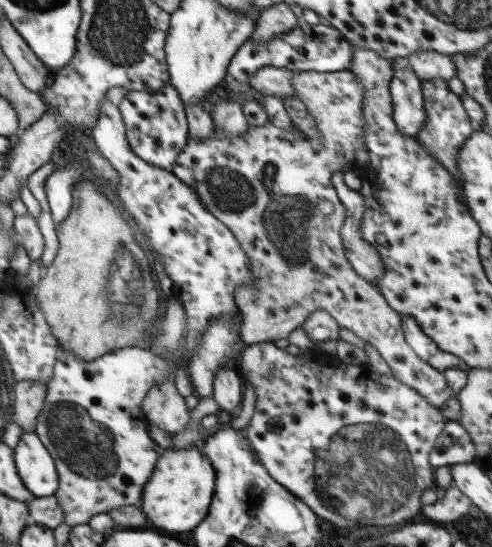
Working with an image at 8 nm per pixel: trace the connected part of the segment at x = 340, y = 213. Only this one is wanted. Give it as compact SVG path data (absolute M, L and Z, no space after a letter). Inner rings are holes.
M349 69L342 71L334 71L330 73L320 73L311 71L298 71L294 73L292 77L292 86L296 90L296 95L309 109L309 113L312 115L316 122L317 130L320 133L319 139L310 138L303 134L300 137L276 137L276 127L272 123L266 123L262 126L249 125L248 129L244 133L238 133L236 137L228 138L222 131L218 131L214 127L212 135L208 135L204 141L197 141L189 137L189 141L186 144L184 151L177 157L177 163L172 168L172 173L176 174L186 185L190 185L197 191L202 202L208 207L208 209L217 217L232 233L234 237L238 239L238 243L242 245L244 253L248 255L248 261L250 261L250 273L254 277L252 284L242 284L234 290L234 295L237 298L237 305L240 312L243 314L243 327L241 328L241 339L244 343L258 344L261 342L271 342L278 339L287 339L296 329L299 329L306 322L314 311L318 308L326 310L326 312L335 319L337 325L342 328L346 328L360 339L364 340L368 344L371 344L380 352L380 356L384 358L384 361L388 363L392 370L392 375L395 379L402 381L405 385L416 389L422 397L430 402L433 406L441 407L446 404L446 401L457 397L449 386L446 377L443 372L434 369L426 361L420 360L416 353L410 348L410 345L405 341L405 336L401 327L401 317L397 316L395 310L388 305L384 296L377 290L377 288L370 284L368 280L359 276L354 271L354 268L350 265L350 262L346 259L345 249L341 239L341 229L346 219L346 209L344 204L339 199L336 189L334 189L334 183L332 182L332 175L334 172L344 172L348 169L352 169L351 166L355 164L356 155L354 155L354 148L358 148L360 144L364 146L364 121L362 108L364 108L364 87L362 83L358 81L355 73L352 73Z

